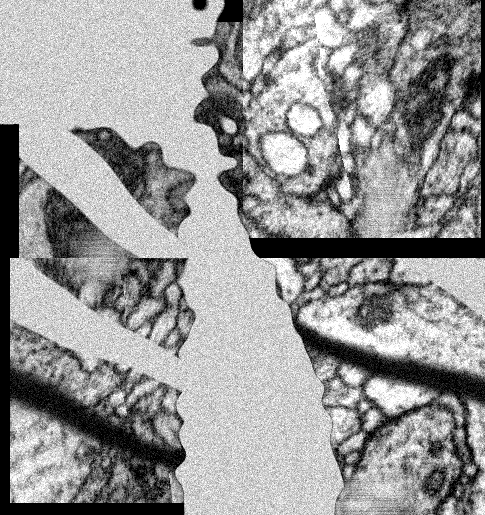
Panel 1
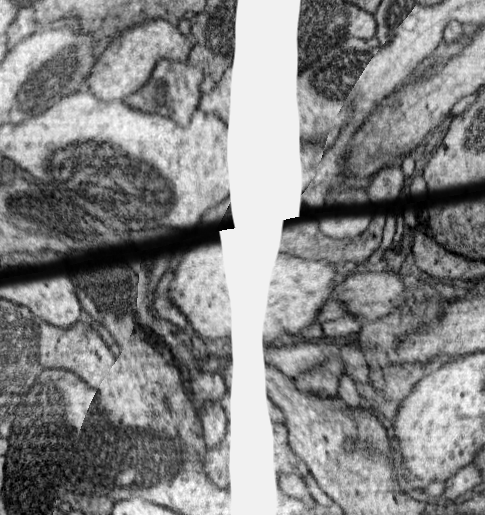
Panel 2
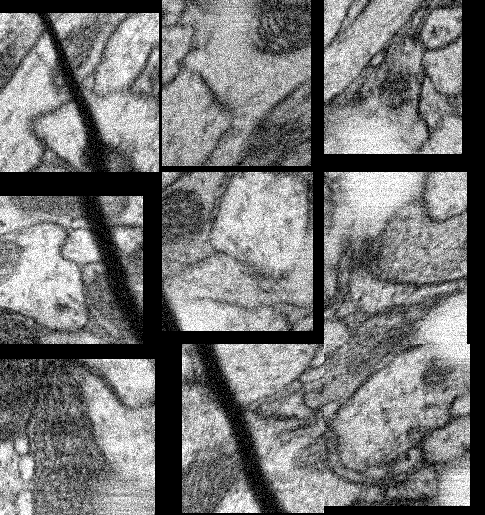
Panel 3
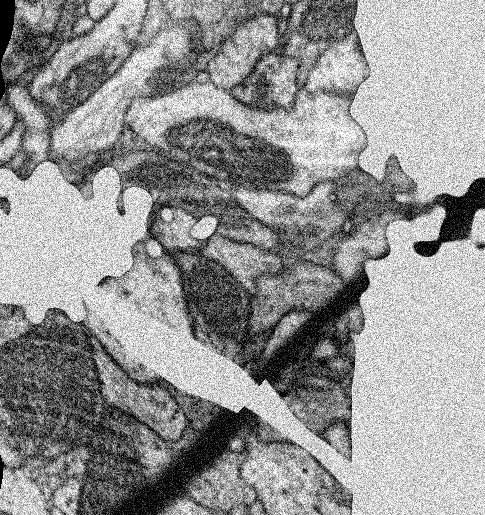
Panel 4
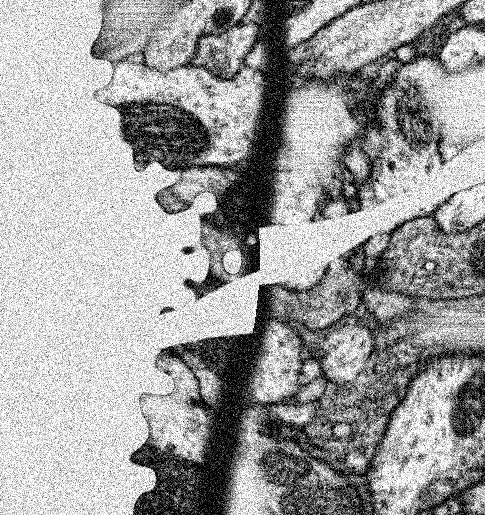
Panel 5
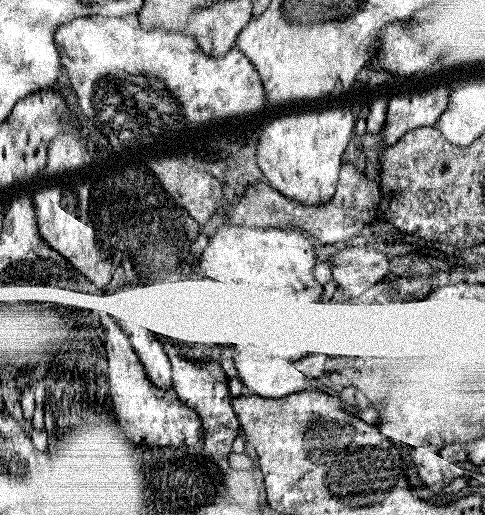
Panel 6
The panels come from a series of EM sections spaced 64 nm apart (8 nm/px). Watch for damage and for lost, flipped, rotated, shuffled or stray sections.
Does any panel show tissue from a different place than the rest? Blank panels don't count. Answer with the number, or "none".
1

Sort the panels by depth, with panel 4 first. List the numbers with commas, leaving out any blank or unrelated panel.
4, 2, 3, 5, 6

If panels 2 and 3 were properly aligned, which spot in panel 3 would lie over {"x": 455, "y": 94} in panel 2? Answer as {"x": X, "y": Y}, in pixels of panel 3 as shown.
{"x": 362, "y": 61}

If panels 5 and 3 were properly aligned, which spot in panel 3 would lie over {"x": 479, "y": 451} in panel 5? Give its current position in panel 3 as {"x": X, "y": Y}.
{"x": 453, "y": 393}

